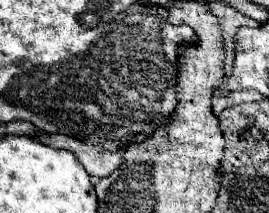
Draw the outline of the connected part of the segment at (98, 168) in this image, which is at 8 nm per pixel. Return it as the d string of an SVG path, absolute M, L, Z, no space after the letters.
M48 134L48 136L36 136L36 140L54 146L54 148L64 148L70 150L80 164L86 168L86 172L92 178L104 178L110 176L116 166L122 164L122 154L120 152L108 152L108 150L98 150L92 144L86 144L82 140L76 140L72 136L64 134Z

